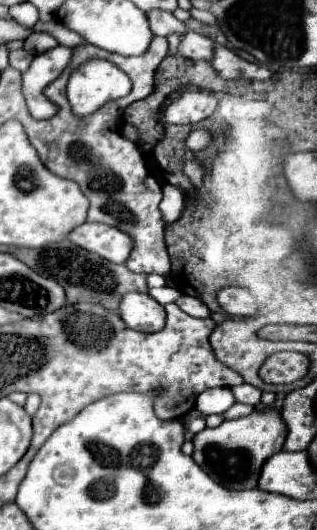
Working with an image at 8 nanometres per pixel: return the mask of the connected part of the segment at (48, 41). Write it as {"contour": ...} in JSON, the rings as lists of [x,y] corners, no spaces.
{"contour":[[[34,32],[26,38],[24,44],[26,44],[26,50],[34,54],[34,52],[46,52],[54,48],[58,42],[52,36],[48,36],[48,32]]]}

